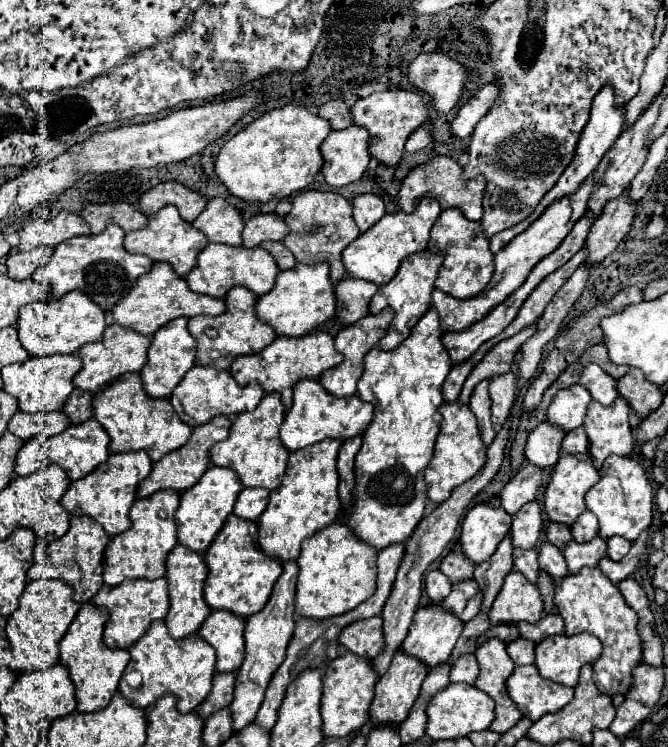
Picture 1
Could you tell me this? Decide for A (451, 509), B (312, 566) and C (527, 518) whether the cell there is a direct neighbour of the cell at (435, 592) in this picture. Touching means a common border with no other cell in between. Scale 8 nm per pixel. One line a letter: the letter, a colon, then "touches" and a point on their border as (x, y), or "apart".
A: touches (423, 579)
B: apart
C: apart

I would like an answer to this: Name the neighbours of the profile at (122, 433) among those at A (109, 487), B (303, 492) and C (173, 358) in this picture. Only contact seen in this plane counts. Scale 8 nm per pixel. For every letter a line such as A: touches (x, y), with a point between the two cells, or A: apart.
A: touches (134, 451)
B: apart
C: touches (146, 390)

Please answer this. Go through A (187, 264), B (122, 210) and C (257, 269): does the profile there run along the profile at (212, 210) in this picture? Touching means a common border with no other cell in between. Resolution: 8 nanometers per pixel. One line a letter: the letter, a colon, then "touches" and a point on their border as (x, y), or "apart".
A: touches (201, 231)
B: apart
C: touches (225, 244)

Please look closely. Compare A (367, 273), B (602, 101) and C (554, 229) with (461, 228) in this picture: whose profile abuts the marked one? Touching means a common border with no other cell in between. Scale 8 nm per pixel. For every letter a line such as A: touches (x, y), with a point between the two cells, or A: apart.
A: touches (432, 227)
B: touches (490, 247)
C: touches (459, 298)

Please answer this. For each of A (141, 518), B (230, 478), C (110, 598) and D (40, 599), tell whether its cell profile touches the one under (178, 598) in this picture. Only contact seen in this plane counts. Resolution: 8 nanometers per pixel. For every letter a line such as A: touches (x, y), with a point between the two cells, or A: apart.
A: touches (166, 559)
B: touches (189, 548)
C: touches (168, 597)
D: apart

